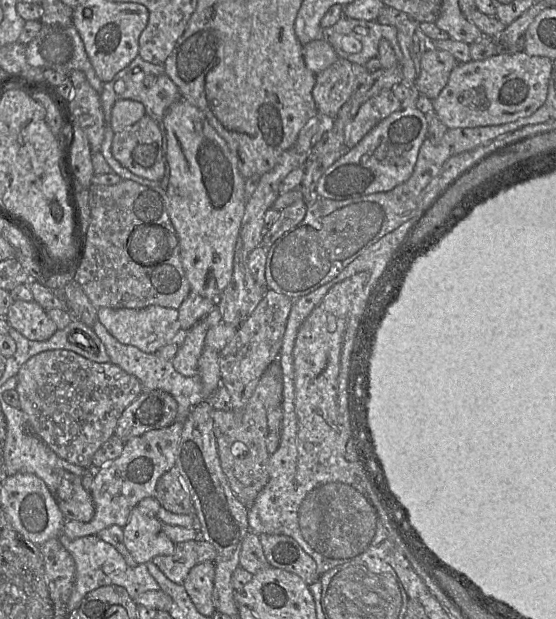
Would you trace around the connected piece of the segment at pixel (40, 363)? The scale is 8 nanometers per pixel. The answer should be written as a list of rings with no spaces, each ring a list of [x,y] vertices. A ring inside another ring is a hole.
[[[62,349],[34,355],[21,366],[16,378],[19,408],[25,413],[31,431],[60,458],[84,468],[92,467],[95,452],[114,435],[123,411],[143,392],[140,381],[117,365],[111,362],[95,363],[75,352]]]

